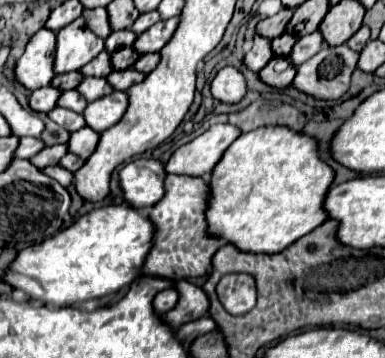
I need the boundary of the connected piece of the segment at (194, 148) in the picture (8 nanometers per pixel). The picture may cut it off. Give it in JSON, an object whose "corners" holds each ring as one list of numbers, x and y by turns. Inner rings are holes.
{"corners":[[213,124,201,136,189,144,177,148,167,162,169,174,189,174,189,176,209,176,219,158,225,154,225,148,235,142,241,134,237,126,231,124]]}

